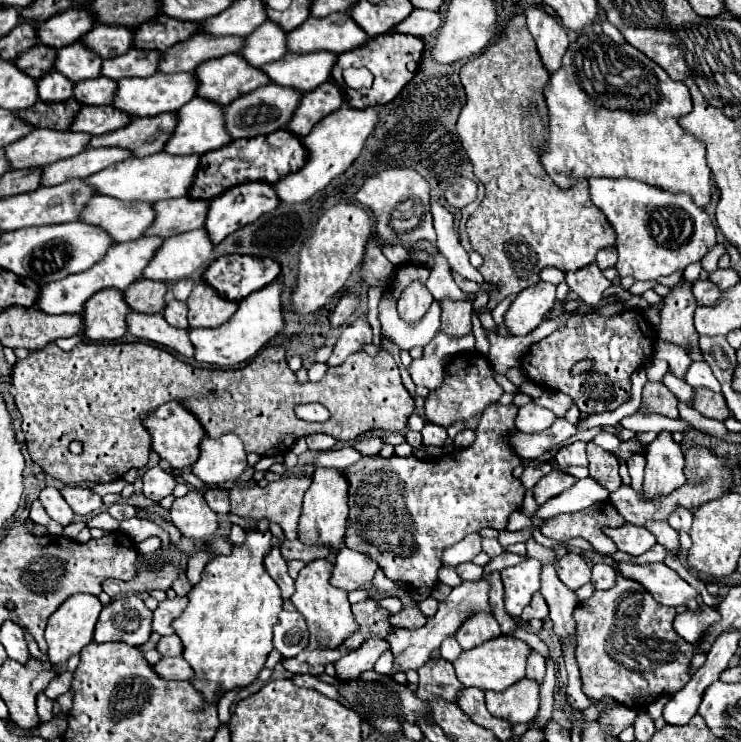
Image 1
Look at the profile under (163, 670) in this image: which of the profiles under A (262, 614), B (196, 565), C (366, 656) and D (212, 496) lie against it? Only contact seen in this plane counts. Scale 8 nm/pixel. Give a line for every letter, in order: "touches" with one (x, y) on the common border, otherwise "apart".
A: touches (189, 666)
B: apart
C: apart
D: apart

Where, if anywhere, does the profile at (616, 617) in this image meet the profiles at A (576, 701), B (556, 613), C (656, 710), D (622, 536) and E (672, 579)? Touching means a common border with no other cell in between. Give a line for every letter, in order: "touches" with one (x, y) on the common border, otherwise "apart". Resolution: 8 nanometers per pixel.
A: touches (580, 675)
B: touches (575, 620)
C: touches (656, 698)
D: apart
E: touches (645, 590)

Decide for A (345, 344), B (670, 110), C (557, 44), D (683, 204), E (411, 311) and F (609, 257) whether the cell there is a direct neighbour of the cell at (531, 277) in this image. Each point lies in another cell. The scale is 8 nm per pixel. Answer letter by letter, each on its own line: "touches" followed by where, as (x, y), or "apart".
A: apart
B: touches (552, 178)
C: touches (535, 44)
D: touches (601, 211)
E: apart
F: touches (600, 250)

